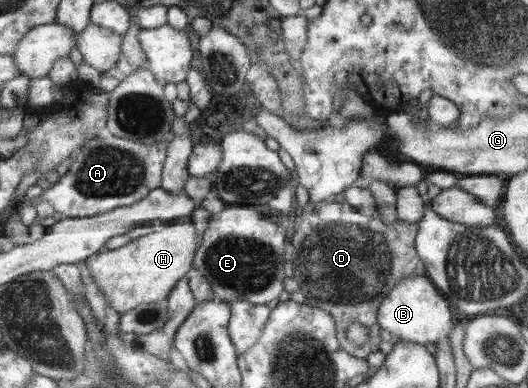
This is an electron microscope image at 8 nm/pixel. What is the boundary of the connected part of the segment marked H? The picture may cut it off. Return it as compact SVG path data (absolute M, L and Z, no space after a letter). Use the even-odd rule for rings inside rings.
M189 218L164 223L162 231L135 239L120 249L100 252L89 260L92 277L106 293L118 314L124 316L143 303L158 303L168 299L174 286L194 267L196 250L201 236Z

